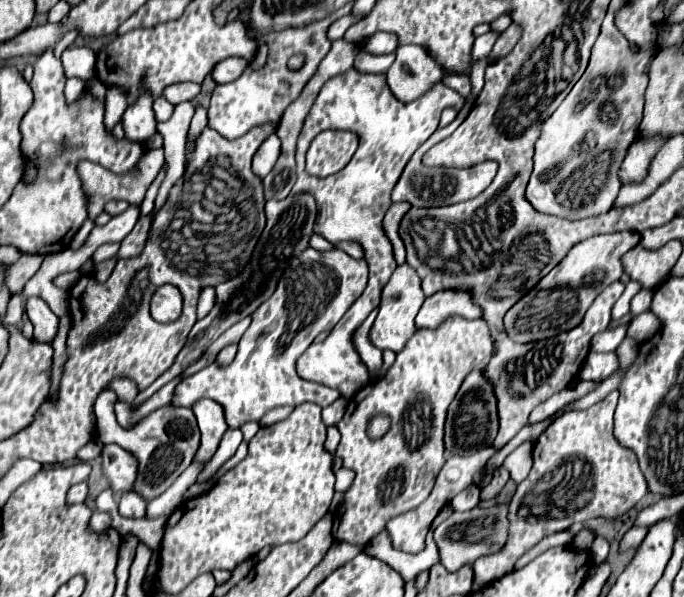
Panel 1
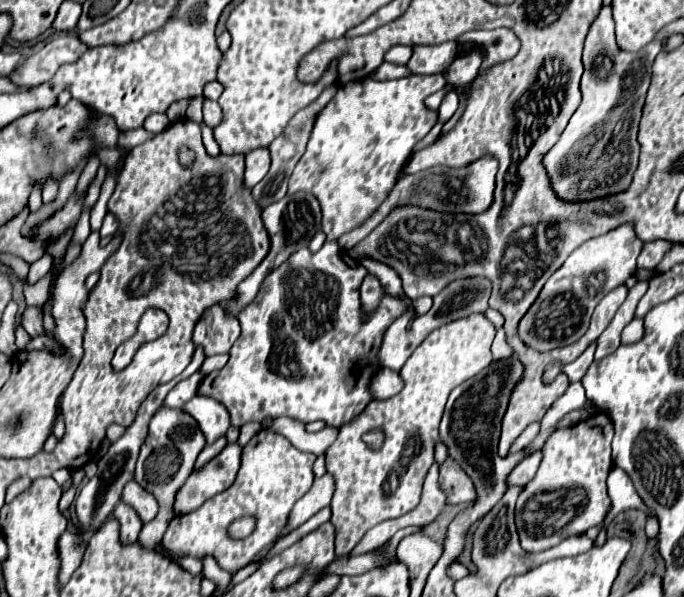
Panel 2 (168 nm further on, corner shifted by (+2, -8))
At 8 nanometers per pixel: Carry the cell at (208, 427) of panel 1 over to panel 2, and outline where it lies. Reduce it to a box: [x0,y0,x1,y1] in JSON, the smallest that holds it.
[183,396,229,444]

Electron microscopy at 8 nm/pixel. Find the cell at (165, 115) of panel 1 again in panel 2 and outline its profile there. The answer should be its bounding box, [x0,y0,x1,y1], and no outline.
[143,114,169,134]

